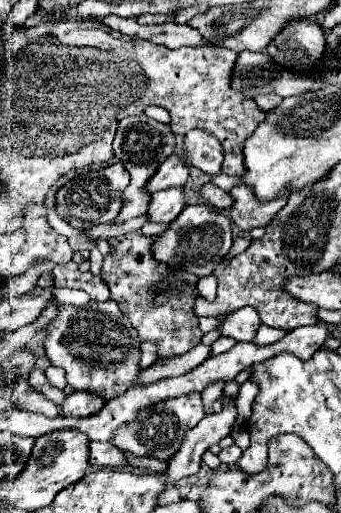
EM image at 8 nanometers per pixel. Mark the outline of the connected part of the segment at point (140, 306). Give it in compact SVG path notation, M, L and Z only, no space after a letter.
M129 233L129 235L117 237L117 239L119 239L119 243L115 245L113 255L103 259L103 273L101 273L103 281L111 289L111 299L115 299L119 303L119 307L129 317L133 327L139 331L139 337L143 341L151 341L151 343L159 345L159 357L175 357L175 355L183 355L183 353L191 351L195 345L199 345L199 341L203 337L203 333L197 325L197 317L193 315L193 301L195 301L195 297L199 297L199 291L195 289L199 279L191 273L177 273L181 283L177 283L175 289L167 287L165 291L171 295L169 301L165 305L155 307L153 297L157 293L153 293L151 289L155 289L155 285L159 281L169 283L165 279L165 275L175 273L175 271L169 269L165 263L155 263L155 259L151 255L153 237Z

